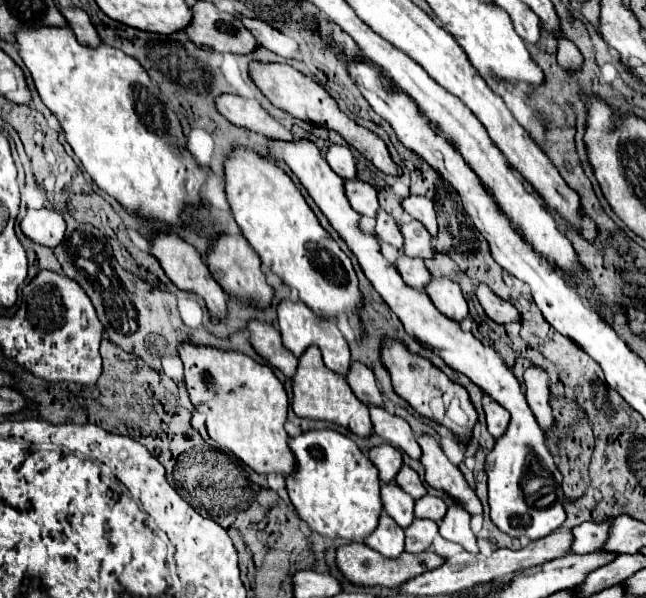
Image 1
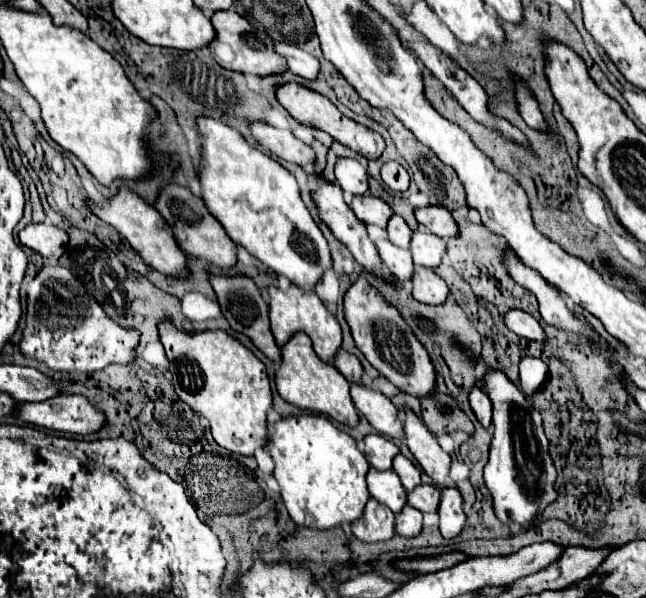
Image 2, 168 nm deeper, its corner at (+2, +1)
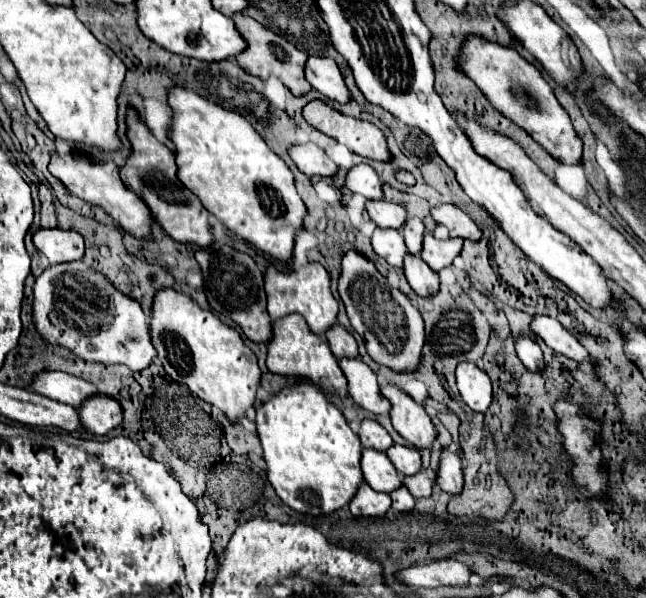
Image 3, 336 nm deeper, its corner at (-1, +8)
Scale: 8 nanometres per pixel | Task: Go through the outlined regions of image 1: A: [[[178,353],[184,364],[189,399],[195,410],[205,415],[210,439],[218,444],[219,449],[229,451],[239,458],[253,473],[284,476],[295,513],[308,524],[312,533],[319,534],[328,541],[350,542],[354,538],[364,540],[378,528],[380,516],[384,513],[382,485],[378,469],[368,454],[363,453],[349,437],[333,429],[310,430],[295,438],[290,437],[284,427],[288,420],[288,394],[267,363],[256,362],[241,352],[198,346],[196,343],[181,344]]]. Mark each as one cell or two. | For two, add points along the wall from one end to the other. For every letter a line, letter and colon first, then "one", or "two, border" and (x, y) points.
A: two, border (291, 437), (288, 445), (296, 460), (297, 468), (292, 475), (288, 475), (286, 478)

